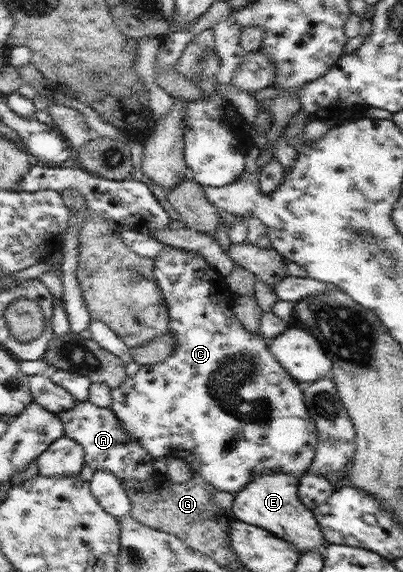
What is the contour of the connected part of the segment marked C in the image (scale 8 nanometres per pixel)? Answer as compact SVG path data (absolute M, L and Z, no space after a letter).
M167 245L161 255L154 258L155 268L153 269L155 280L161 288L161 294L167 302L169 314L169 333L175 336L177 345L173 347L173 353L159 362L159 364L142 365L133 377L126 377L125 382L111 389L110 410L117 418L119 425L130 435L131 439L138 441L138 444L148 453L153 460L161 456L180 458L187 462L193 474L199 474L206 482L209 482L215 489L236 493L243 486L246 486L255 476L261 472L272 472L272 470L283 470L300 479L307 474L308 467L315 457L316 426L311 416L307 413L307 406L303 401L303 385L295 380L291 374L281 366L275 359L275 355L269 350L269 343L261 335L255 335L245 329L234 313L235 293L229 289L225 277L213 266L209 265L203 255L197 251L187 251L182 248Z

